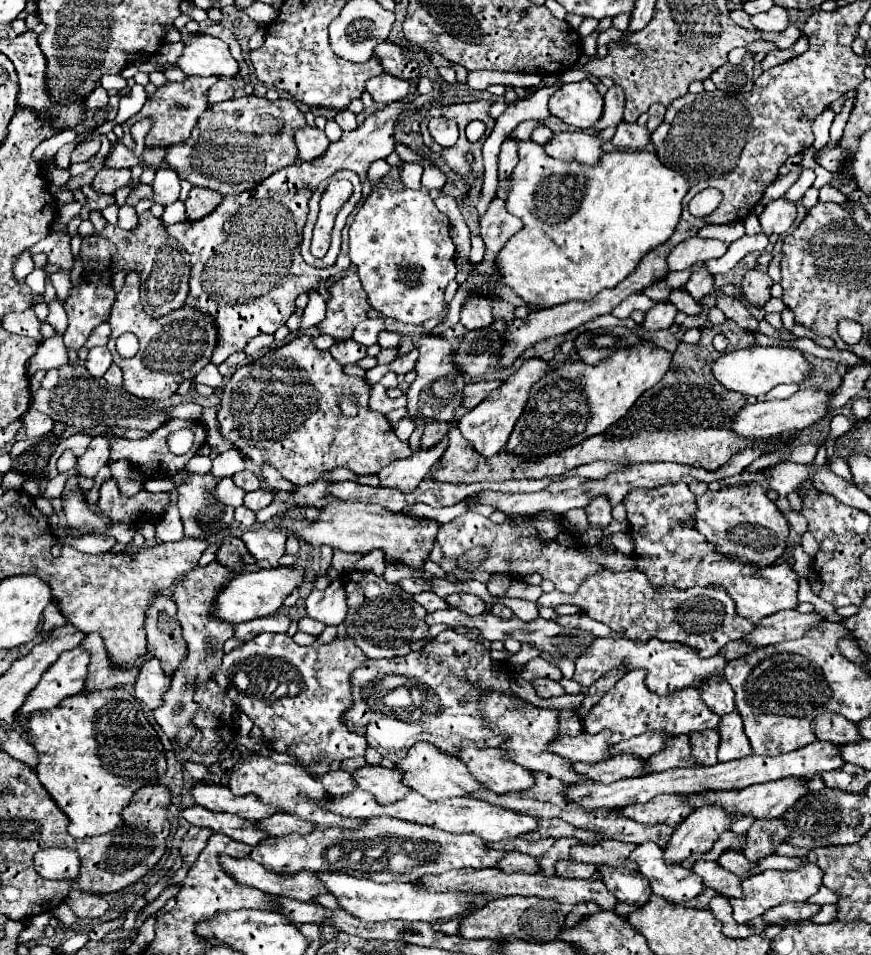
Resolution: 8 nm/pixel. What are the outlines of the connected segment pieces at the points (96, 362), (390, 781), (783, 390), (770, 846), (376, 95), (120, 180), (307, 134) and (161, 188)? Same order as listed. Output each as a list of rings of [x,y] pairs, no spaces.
[[[91,347],[89,355],[85,359],[85,367],[89,367],[89,373],[93,377],[103,377],[105,371],[111,365],[111,353],[107,347]]]
[[[365,765],[351,773],[357,787],[369,791],[377,803],[389,805],[399,801],[409,789],[401,781],[401,773],[397,769],[383,769],[379,765]]]
[[[779,385],[779,387],[773,387],[769,393],[765,393],[761,399],[787,399],[797,389],[799,385]]]
[[[759,819],[751,825],[747,831],[747,845],[743,855],[757,863],[759,859],[765,859],[775,853],[775,849],[789,839],[789,827],[785,827],[783,819]]]
[[[381,73],[379,77],[373,77],[367,81],[365,91],[373,97],[375,103],[389,105],[389,103],[399,101],[401,97],[405,97],[409,93],[409,81]]]
[[[101,169],[93,179],[93,189],[101,193],[113,193],[119,187],[125,187],[131,179],[129,169]]]
[[[303,127],[295,133],[295,145],[299,151],[299,159],[303,161],[313,161],[321,157],[327,151],[329,143],[331,141],[327,139],[327,135],[317,127]]]
[[[159,167],[155,171],[155,179],[153,179],[151,187],[153,187],[153,201],[155,203],[169,205],[169,203],[179,199],[181,185],[179,185],[179,177],[177,177],[177,173],[173,169]]]

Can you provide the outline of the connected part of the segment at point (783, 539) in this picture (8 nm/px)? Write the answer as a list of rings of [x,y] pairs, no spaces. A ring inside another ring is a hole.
[[[759,483],[749,487],[725,487],[721,491],[707,491],[697,497],[695,529],[709,539],[717,551],[727,555],[745,557],[757,565],[775,563],[787,549],[789,521],[779,513],[777,505],[767,499],[765,489]]]

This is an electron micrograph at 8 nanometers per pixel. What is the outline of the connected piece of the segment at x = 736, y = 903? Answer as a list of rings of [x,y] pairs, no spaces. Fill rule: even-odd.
[[[803,861],[803,865],[799,869],[793,871],[765,871],[759,873],[755,877],[749,877],[741,883],[743,889],[743,897],[741,899],[729,899],[731,907],[733,907],[733,917],[737,923],[749,923],[751,919],[763,915],[767,909],[777,907],[785,901],[807,901],[811,895],[817,893],[817,889],[821,887],[821,869],[817,869],[817,865]]]

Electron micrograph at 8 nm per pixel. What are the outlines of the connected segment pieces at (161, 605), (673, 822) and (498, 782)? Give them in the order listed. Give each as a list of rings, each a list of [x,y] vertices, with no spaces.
[[[155,595],[145,615],[147,651],[159,659],[167,675],[185,659],[185,641],[181,637],[181,623],[177,619],[177,605],[167,595]]]
[[[657,795],[645,805],[629,805],[621,811],[621,815],[643,825],[665,823],[671,827],[677,827],[689,813],[691,807],[687,805],[685,797],[679,795]]]
[[[471,741],[461,745],[457,757],[465,763],[475,781],[495,793],[509,793],[533,787],[533,773],[513,761],[503,759],[501,749],[477,749]]]

